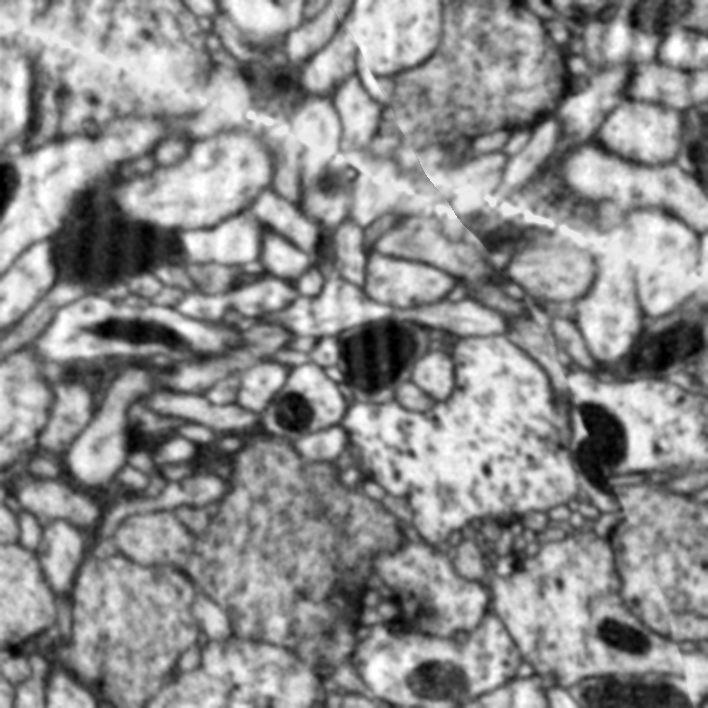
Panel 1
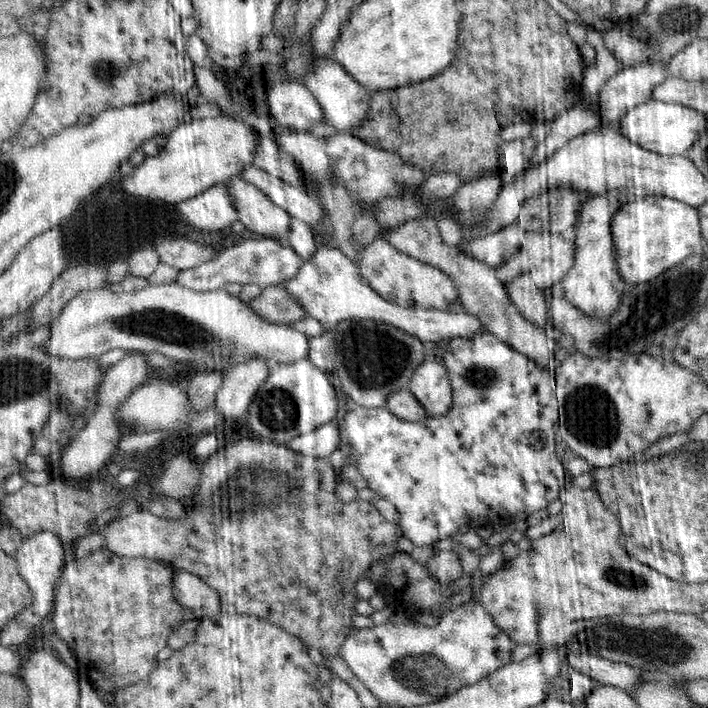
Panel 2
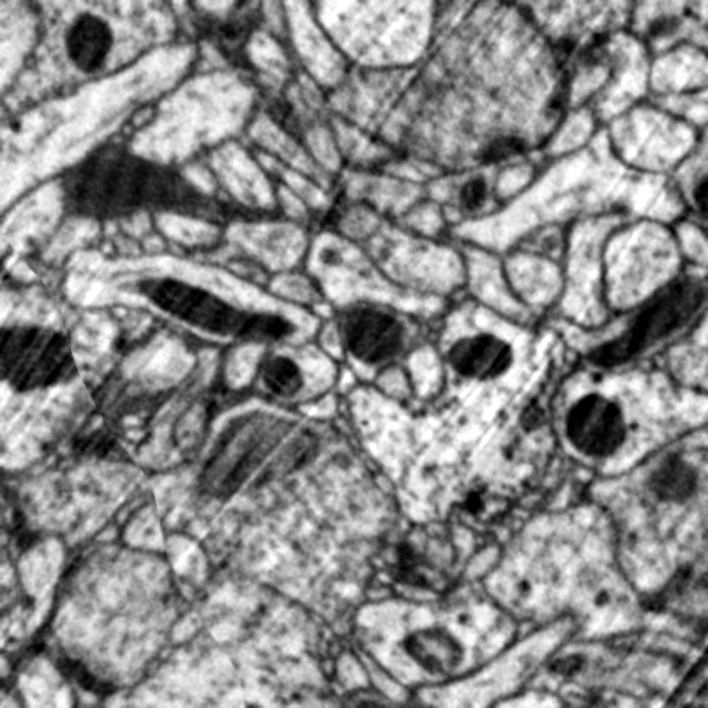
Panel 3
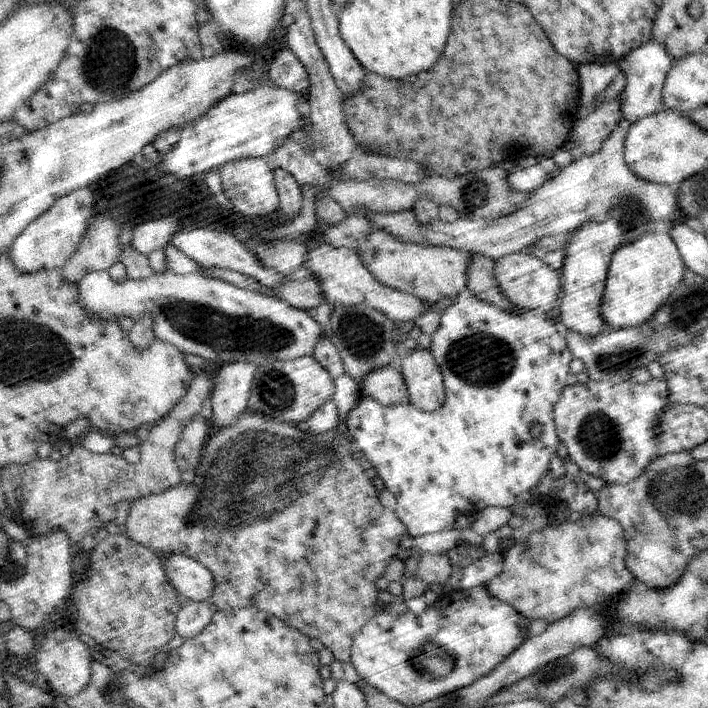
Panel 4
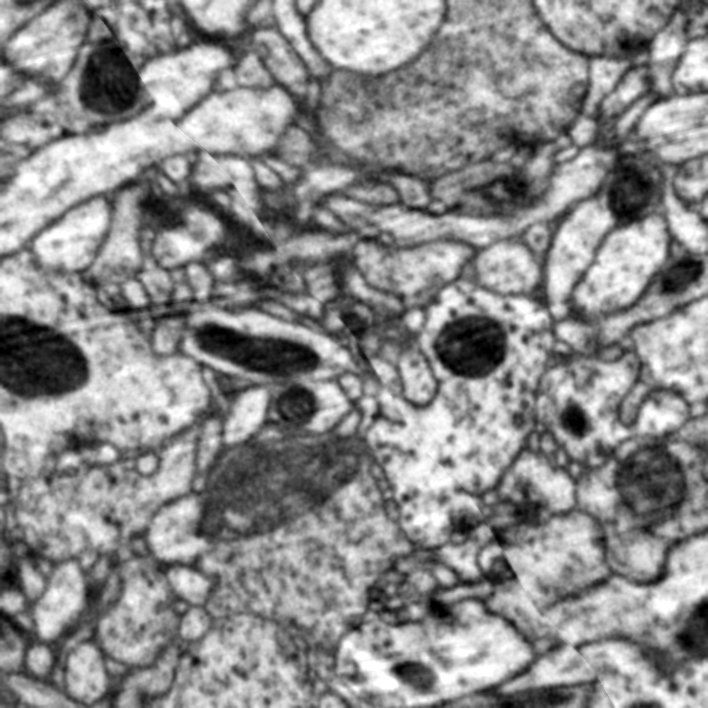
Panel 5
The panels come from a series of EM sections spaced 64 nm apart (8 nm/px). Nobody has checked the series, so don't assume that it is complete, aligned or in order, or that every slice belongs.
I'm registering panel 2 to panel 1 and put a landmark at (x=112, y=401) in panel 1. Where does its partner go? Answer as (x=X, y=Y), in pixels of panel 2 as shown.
(x=98, y=406)

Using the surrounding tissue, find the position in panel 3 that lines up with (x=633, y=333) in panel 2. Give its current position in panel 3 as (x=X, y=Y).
(x=630, y=350)

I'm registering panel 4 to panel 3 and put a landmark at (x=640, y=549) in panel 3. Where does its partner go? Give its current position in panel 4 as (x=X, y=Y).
(x=648, y=557)

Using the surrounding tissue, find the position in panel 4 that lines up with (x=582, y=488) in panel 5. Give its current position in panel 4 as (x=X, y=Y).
(x=607, y=497)

